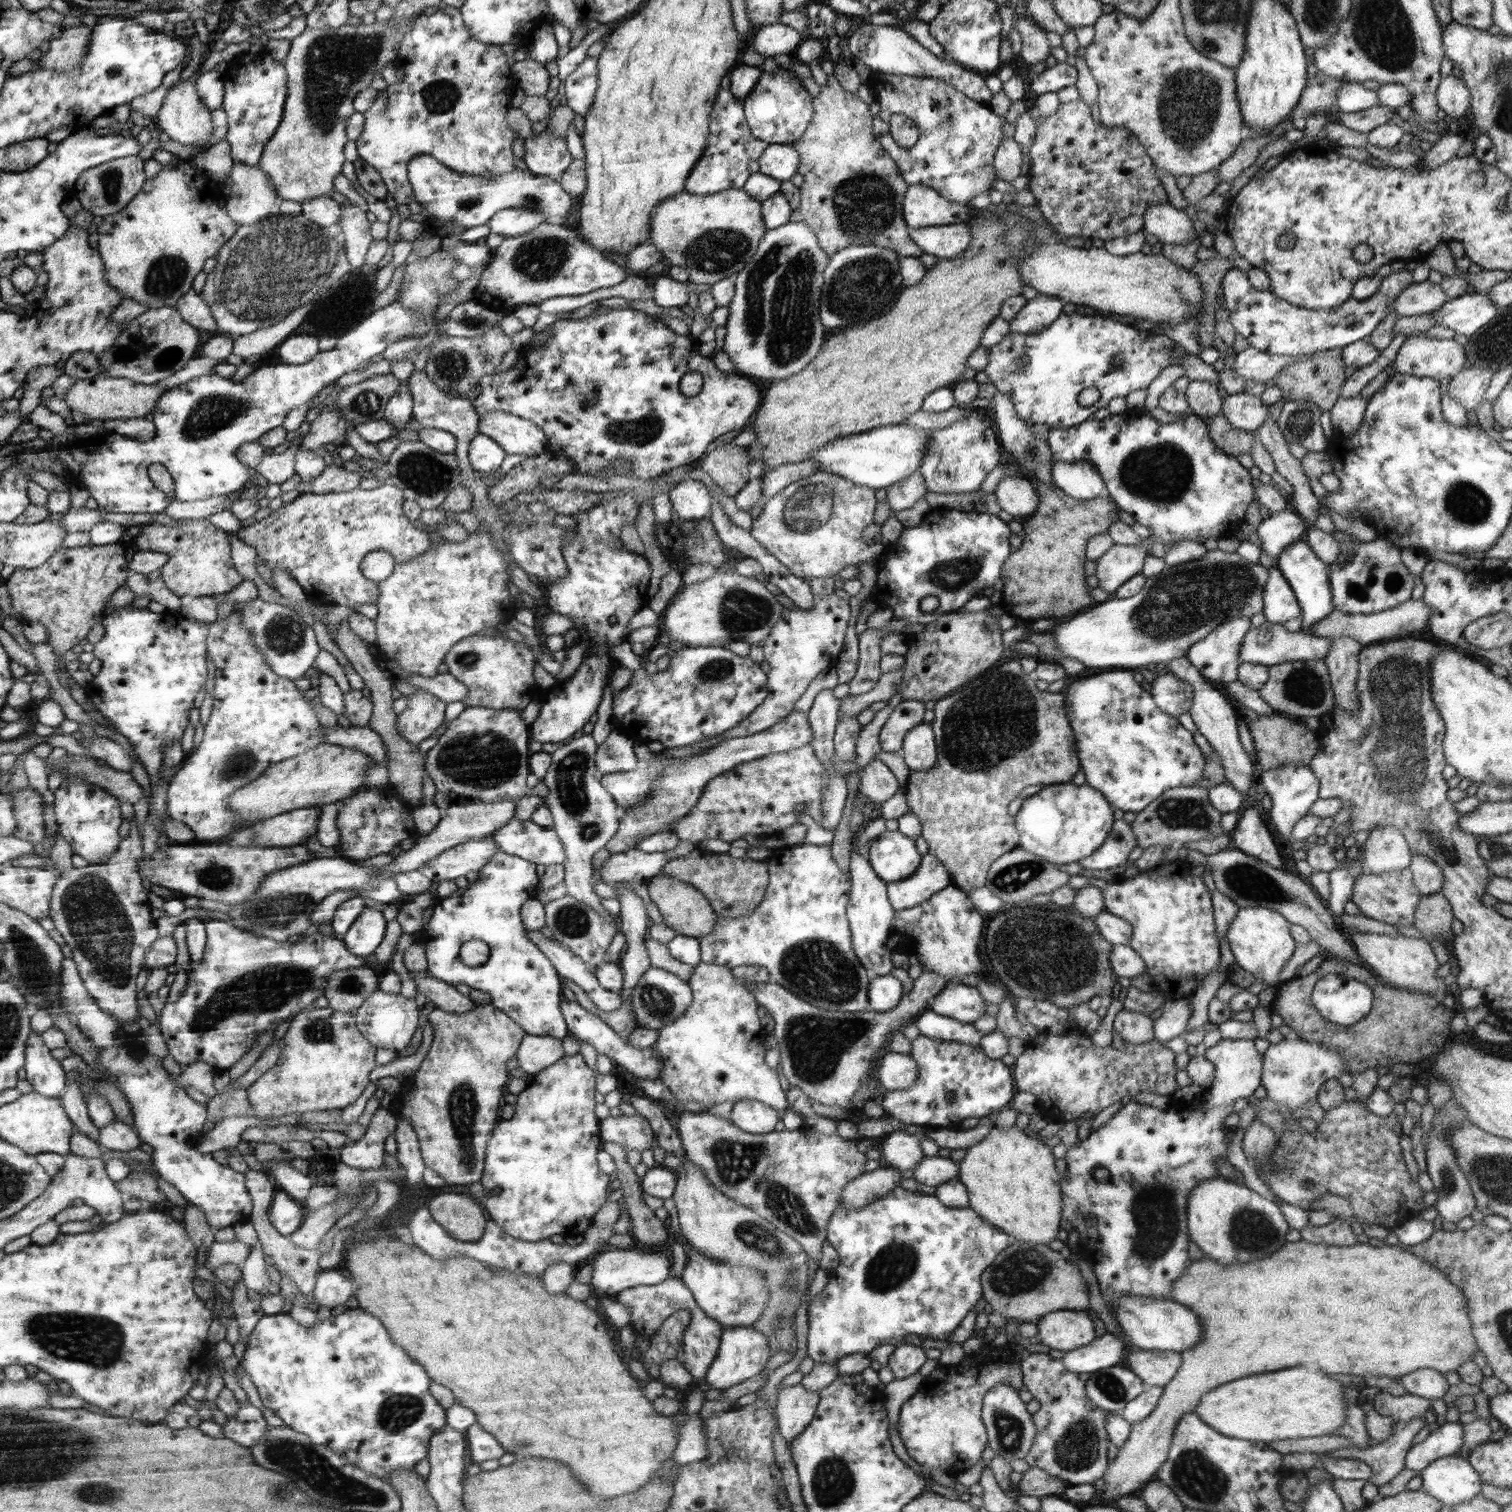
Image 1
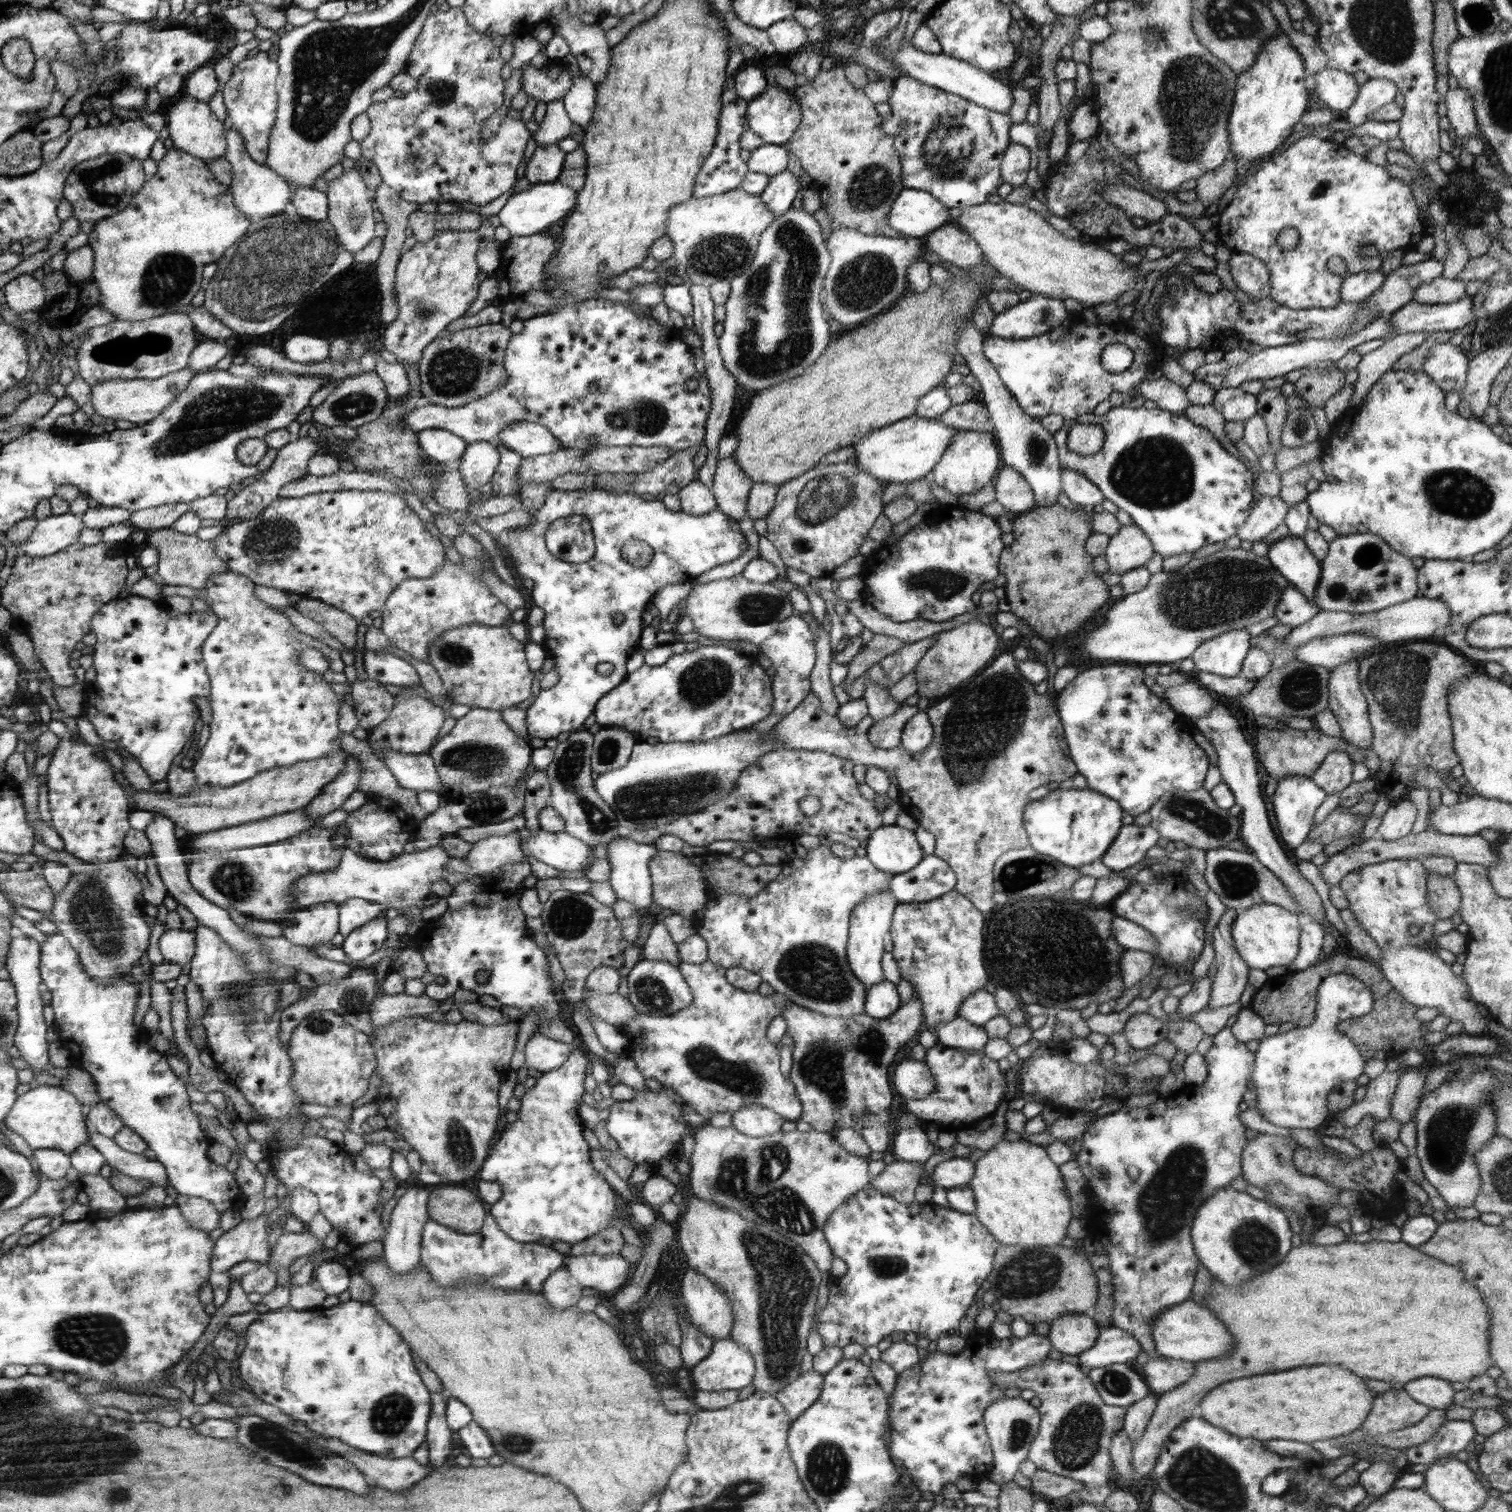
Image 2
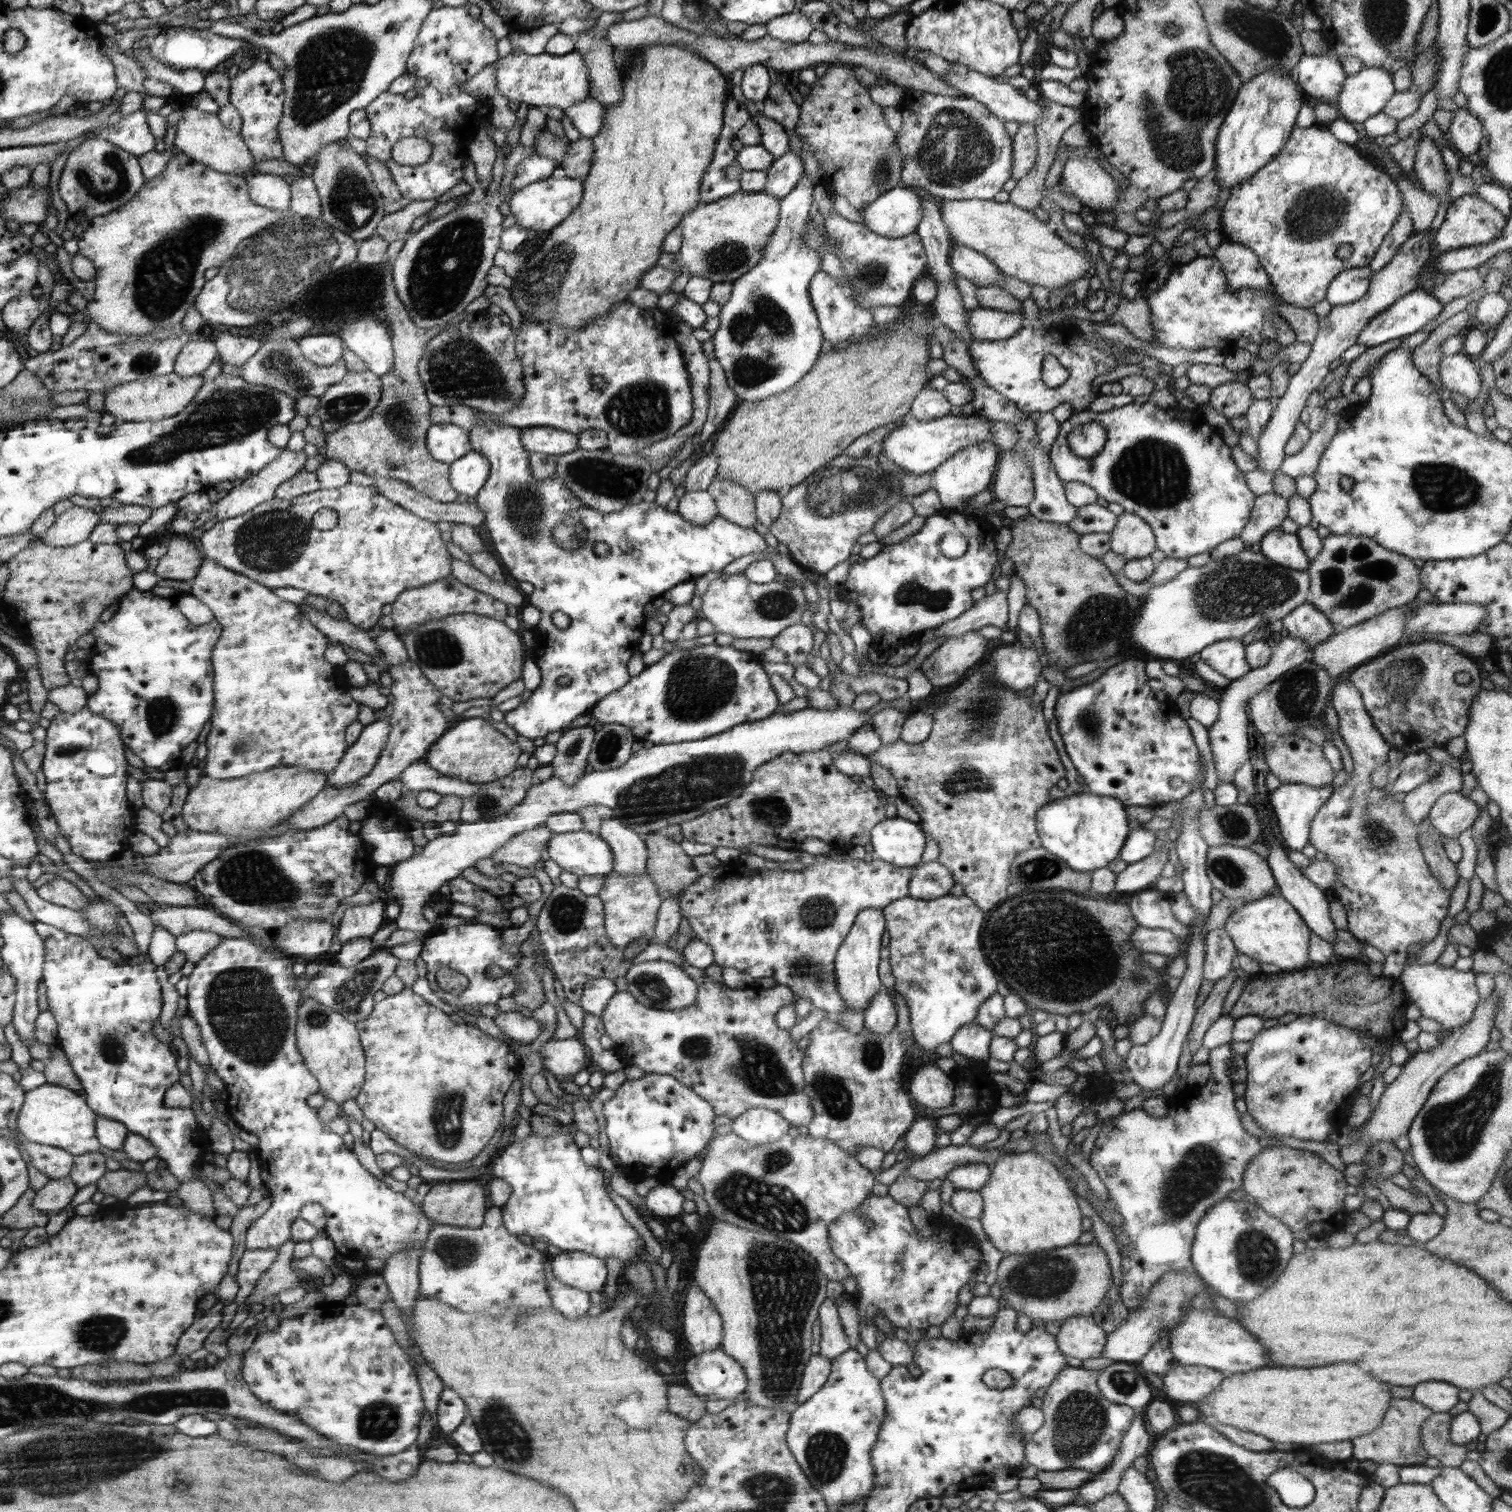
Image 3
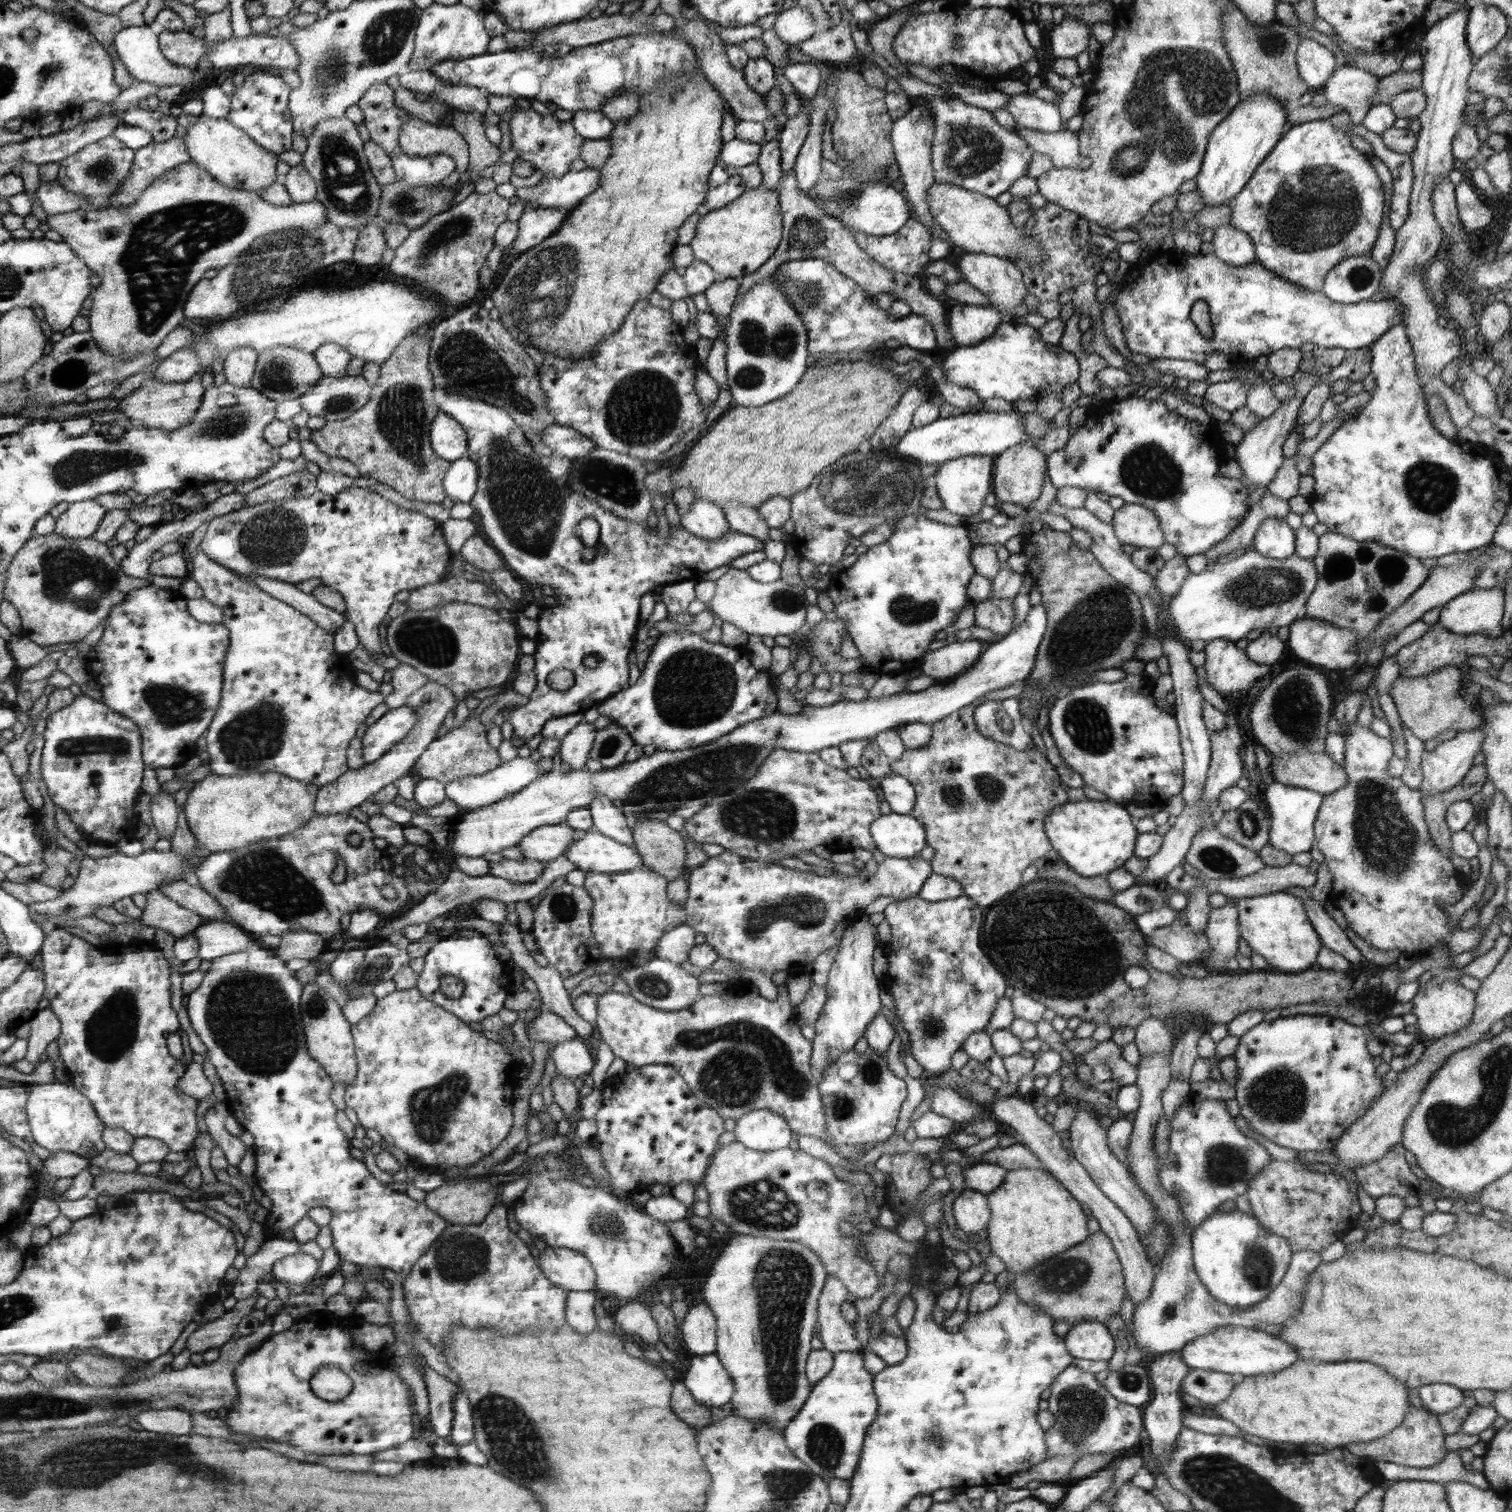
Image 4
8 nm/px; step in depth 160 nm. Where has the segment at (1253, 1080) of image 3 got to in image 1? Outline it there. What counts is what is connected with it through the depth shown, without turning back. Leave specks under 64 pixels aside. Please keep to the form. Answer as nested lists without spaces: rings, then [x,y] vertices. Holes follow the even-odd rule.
[[[1328,974],[1316,982],[1311,1002],[1329,1022],[1352,1026],[1370,1013],[1372,988],[1352,977]],[[1284,1038],[1281,1042],[1273,1042],[1267,1052],[1264,1052],[1261,1085],[1266,1088],[1268,1100],[1285,1104],[1292,1112],[1296,1108],[1302,1108],[1309,1100],[1317,1100],[1322,1085],[1346,1070],[1339,1050],[1332,1050],[1324,1044],[1312,1044],[1300,1038]]]

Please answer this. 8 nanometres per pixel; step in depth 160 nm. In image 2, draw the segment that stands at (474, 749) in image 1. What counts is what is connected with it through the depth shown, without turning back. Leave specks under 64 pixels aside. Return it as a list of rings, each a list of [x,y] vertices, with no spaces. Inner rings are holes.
[[[472,708],[456,721],[453,729],[436,741],[429,755],[434,759],[443,794],[452,803],[458,803],[466,795],[486,792],[496,786],[516,788],[530,766],[530,744],[516,736],[502,720],[500,711]]]

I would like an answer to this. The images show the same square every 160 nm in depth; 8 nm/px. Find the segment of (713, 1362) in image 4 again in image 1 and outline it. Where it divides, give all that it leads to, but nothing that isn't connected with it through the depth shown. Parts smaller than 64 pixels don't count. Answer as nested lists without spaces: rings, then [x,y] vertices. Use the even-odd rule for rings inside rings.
[[[752,1326],[724,1329],[719,1344],[719,1354],[705,1376],[706,1382],[716,1390],[722,1390],[748,1379],[755,1381],[771,1356],[770,1341],[767,1340],[766,1333],[754,1329]]]

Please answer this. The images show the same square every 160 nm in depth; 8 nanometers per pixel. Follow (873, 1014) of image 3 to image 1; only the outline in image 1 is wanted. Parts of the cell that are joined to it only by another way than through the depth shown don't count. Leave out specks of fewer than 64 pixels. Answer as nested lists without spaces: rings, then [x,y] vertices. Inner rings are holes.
[[[893,975],[874,976],[870,986],[870,998],[872,1011],[892,1011],[903,999],[902,982],[896,980]]]

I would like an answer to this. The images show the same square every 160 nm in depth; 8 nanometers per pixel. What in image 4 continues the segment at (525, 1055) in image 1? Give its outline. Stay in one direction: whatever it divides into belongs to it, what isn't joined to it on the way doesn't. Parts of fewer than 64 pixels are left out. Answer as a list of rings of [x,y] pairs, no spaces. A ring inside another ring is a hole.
[[[578,1037],[556,1045],[550,1054],[556,1069],[572,1079],[590,1074],[595,1063],[587,1045],[585,1040]]]

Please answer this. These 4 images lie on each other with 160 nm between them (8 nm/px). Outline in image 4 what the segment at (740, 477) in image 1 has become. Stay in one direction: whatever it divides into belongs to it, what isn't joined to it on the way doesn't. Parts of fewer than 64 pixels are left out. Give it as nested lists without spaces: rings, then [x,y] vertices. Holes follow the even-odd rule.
[[[730,503],[723,512],[726,514],[727,521],[730,522],[731,530],[760,538],[762,542],[768,541],[770,527],[757,509]]]

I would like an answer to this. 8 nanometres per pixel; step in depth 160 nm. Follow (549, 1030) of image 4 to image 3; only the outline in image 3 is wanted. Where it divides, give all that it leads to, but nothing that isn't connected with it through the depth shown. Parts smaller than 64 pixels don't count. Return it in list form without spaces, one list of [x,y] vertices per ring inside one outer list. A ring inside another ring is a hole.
[[[500,1011],[492,1018],[504,1035],[522,1044],[531,1044],[538,1036],[542,1035],[540,1022],[536,1018],[524,1016],[521,1012]]]

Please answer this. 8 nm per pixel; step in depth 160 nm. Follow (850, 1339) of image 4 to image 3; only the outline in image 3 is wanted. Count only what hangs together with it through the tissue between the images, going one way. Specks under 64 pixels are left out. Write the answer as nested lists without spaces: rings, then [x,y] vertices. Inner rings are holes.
[[[828,1297],[824,1300],[822,1307],[820,1307],[819,1319],[822,1329],[819,1344],[820,1355],[832,1360],[850,1349],[848,1335],[846,1335],[840,1317],[838,1317],[835,1299]]]

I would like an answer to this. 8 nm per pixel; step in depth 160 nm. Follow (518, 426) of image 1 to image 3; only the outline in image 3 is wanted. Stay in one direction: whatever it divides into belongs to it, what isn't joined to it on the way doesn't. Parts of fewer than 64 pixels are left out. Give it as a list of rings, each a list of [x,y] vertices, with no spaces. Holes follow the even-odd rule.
[[[533,426],[521,429],[523,443],[529,452],[536,451],[547,455],[563,455],[578,449],[577,434],[552,427]]]

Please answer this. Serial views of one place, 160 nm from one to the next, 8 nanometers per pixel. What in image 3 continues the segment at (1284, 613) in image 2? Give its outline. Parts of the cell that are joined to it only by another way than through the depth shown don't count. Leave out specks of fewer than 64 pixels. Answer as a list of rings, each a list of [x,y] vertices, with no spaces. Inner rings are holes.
[[[1308,602],[1289,612],[1282,622],[1290,637],[1308,643],[1308,653],[1328,640],[1328,637],[1332,637],[1337,630],[1324,613]]]

